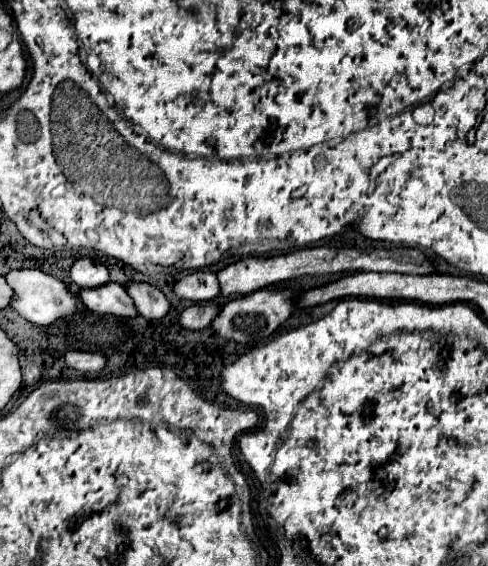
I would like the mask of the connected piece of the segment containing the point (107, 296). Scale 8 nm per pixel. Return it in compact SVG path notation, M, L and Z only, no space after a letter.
M108 283L108 285L102 285L100 289L80 291L80 297L82 297L84 305L94 313L114 315L114 317L122 317L122 319L138 317L132 297L118 283Z

